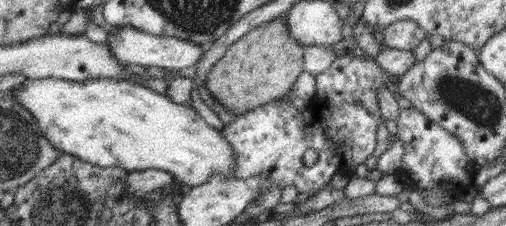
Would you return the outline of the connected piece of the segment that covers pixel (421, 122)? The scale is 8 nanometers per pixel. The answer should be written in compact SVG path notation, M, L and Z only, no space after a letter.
M410 106L399 109L397 118L396 136L401 140L403 155L397 170L402 178L404 190L444 190L450 192L453 200L459 200L460 196L466 194L471 182L474 168L466 158L461 142L452 136L447 129L430 120L428 116L421 113L419 109Z

